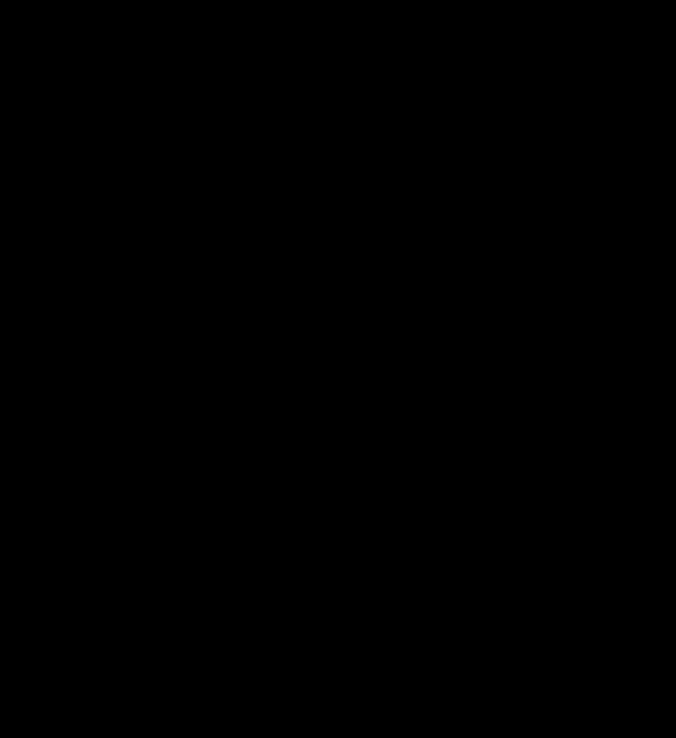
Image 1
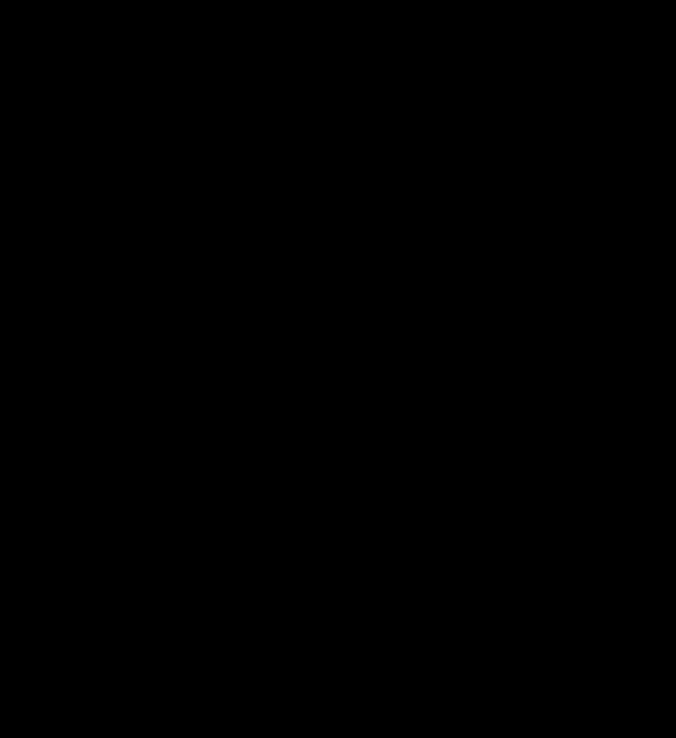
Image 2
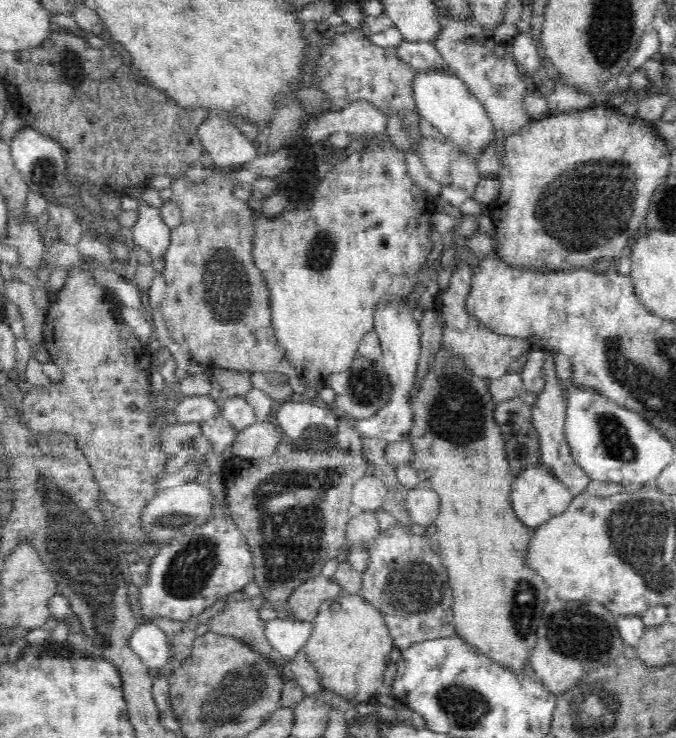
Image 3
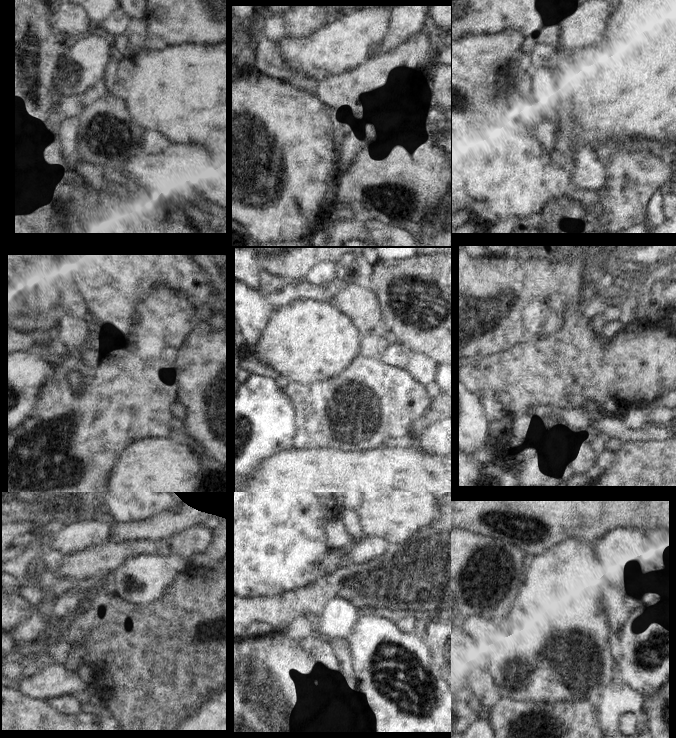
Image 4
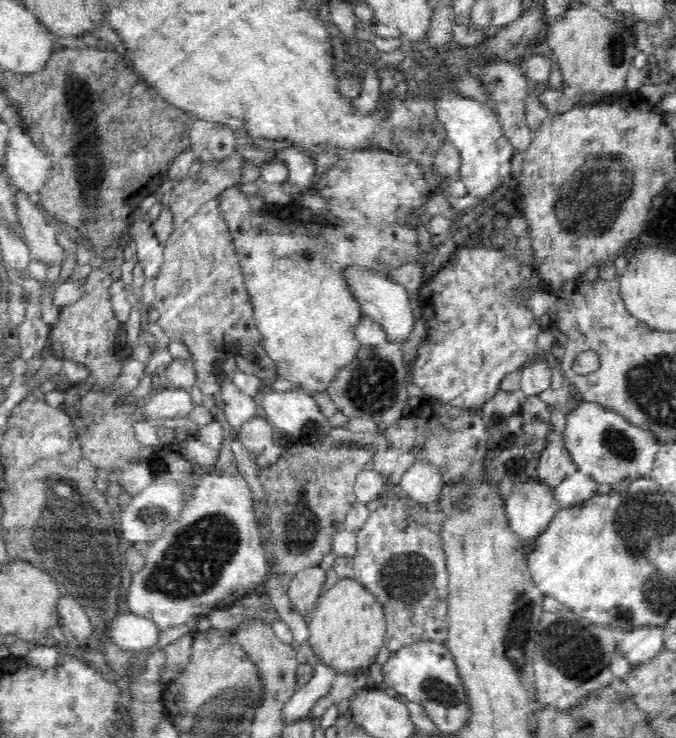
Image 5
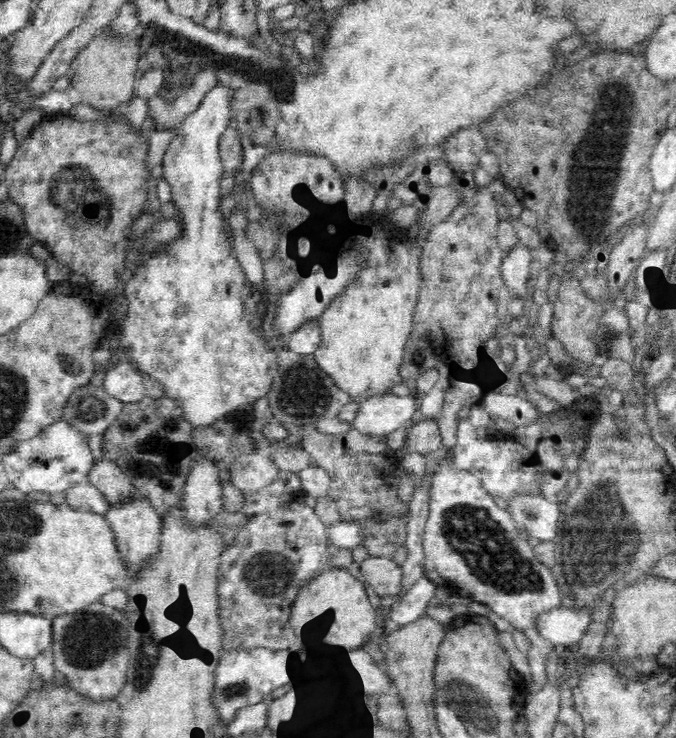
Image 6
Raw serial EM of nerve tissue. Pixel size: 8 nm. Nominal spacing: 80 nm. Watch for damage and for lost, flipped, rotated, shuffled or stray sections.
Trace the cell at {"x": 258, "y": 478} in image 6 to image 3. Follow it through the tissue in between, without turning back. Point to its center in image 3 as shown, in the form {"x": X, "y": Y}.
{"x": 423, "y": 503}

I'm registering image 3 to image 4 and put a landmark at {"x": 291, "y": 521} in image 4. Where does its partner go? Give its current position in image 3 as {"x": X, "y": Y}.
{"x": 51, "y": 698}

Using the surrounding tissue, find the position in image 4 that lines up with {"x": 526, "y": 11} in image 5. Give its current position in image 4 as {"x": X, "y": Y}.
{"x": 440, "y": 116}

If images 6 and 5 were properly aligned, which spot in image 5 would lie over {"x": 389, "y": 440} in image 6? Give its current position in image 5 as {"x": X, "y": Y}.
{"x": 289, "y": 439}

